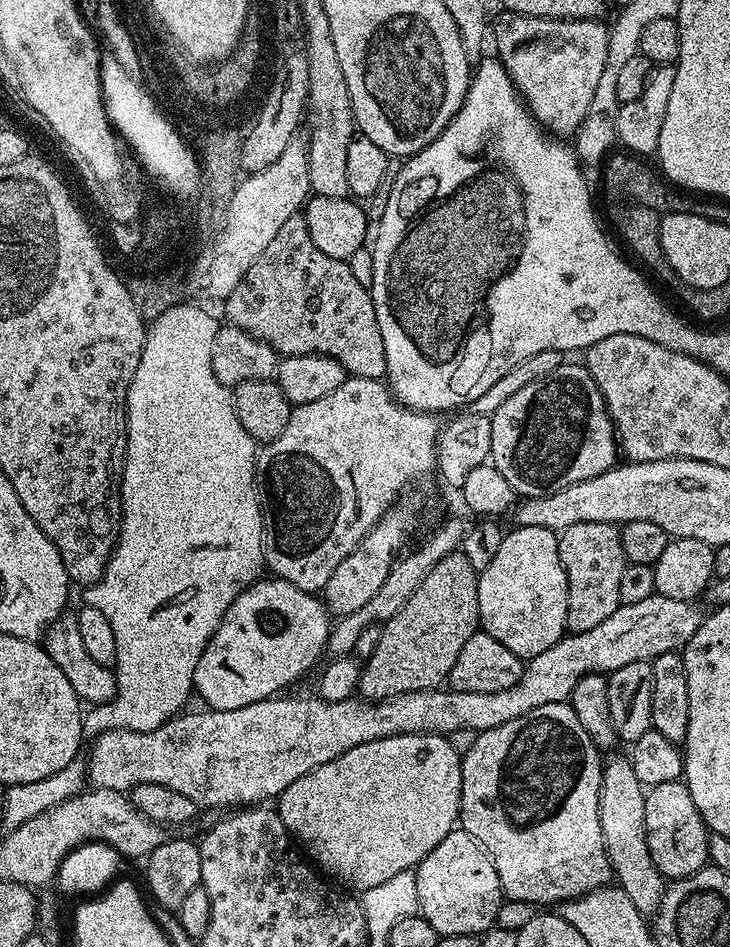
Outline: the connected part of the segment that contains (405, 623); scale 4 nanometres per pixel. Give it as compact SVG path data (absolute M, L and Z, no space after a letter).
M451 552L410 594L410 602L380 628L374 654L363 661L360 670L359 695L369 702L389 700L398 694L439 688L447 681L462 646L480 628L478 614L478 573L464 553Z

